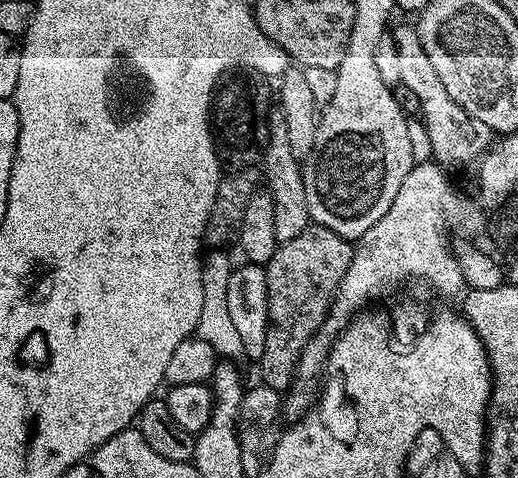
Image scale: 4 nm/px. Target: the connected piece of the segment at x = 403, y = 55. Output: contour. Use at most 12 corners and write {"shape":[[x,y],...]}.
{"shape":[[398,25],[400,84],[418,97],[431,159],[452,169],[483,157],[486,122],[462,110],[415,27]]}

